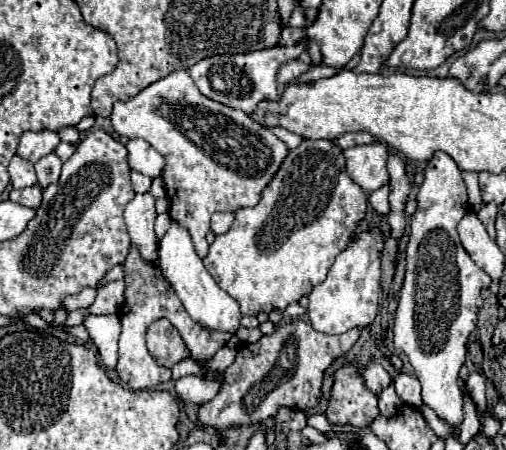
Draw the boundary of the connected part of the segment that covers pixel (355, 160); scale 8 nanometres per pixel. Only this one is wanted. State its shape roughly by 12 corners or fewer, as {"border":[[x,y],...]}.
{"border":[[385,144],[343,150],[347,174],[375,192],[389,182]]}

